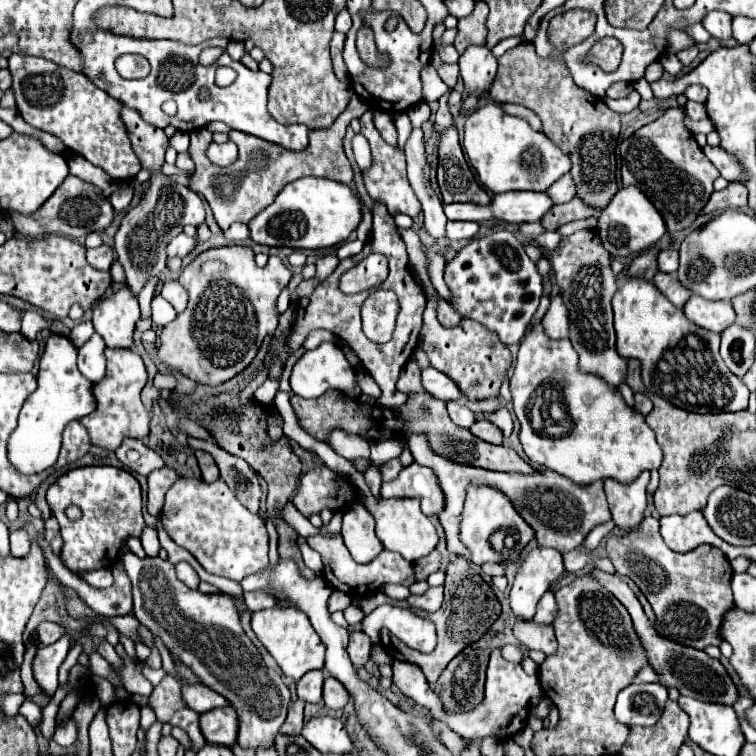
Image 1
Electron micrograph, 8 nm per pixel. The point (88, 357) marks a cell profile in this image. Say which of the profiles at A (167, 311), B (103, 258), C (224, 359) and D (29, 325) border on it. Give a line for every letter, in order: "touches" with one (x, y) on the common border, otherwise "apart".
A: apart
B: apart
C: apart
D: apart

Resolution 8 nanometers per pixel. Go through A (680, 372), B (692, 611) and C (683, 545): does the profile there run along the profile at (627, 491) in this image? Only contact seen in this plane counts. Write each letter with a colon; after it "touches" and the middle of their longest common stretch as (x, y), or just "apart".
A: apart
B: touches (635, 529)
C: apart

